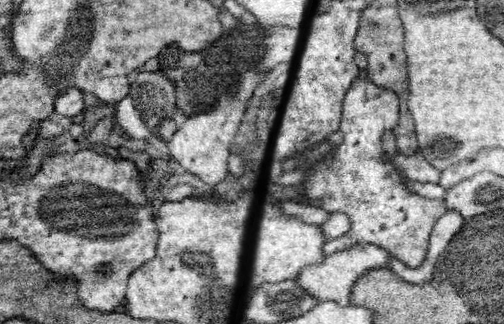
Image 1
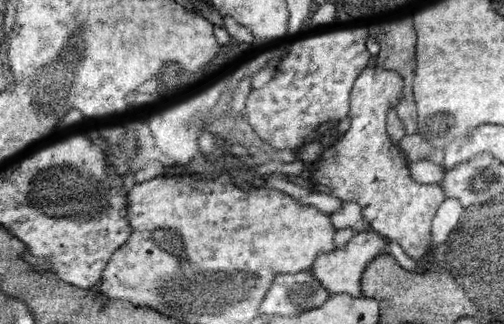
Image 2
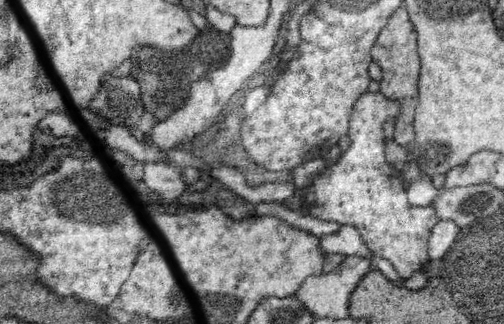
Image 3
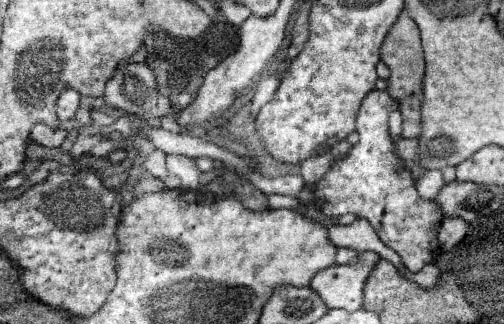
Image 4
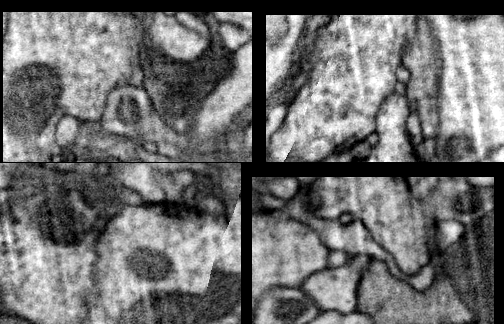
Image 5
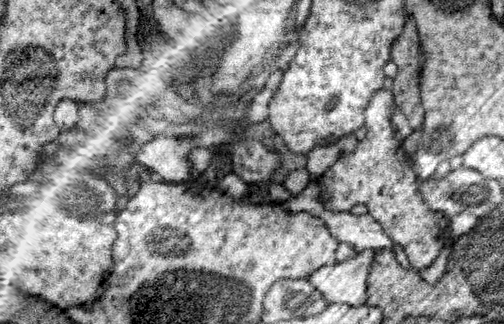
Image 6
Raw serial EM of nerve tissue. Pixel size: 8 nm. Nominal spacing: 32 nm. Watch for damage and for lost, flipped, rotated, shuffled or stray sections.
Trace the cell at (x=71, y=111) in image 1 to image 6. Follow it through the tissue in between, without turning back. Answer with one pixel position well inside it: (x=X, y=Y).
(x=66, y=115)

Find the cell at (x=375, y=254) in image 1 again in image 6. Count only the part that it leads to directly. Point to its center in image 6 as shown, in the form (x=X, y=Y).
(x=340, y=283)

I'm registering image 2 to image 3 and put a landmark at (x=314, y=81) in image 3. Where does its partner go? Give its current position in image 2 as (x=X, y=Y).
(x=316, y=61)

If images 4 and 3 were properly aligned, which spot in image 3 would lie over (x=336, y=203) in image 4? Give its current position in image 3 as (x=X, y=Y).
(x=325, y=210)

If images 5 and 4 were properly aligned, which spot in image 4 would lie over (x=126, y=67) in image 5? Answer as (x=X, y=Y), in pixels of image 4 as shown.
(x=129, y=42)

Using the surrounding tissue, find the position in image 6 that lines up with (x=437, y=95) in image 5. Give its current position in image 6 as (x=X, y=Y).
(x=423, y=87)

